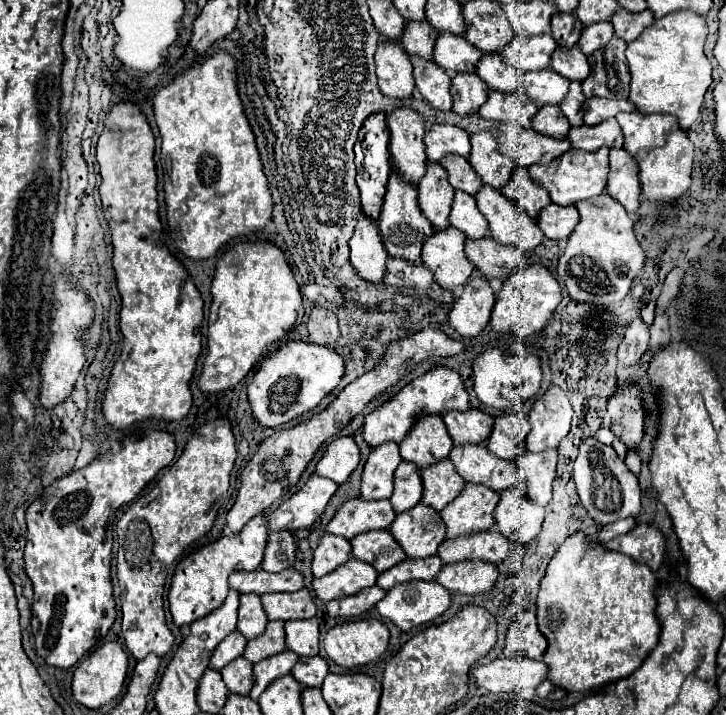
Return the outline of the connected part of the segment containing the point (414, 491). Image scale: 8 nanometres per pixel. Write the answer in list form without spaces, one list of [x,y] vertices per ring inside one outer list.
[[[403,460],[395,470],[395,488],[389,498],[393,508],[397,512],[413,508],[421,500],[421,492],[423,492],[423,482],[417,466]]]

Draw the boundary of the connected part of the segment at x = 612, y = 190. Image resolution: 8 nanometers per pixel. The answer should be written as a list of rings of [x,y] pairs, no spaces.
[[[611,148],[609,154],[611,170],[607,182],[607,194],[615,198],[627,212],[635,212],[639,208],[641,182],[639,182],[639,166],[635,158],[625,148]]]

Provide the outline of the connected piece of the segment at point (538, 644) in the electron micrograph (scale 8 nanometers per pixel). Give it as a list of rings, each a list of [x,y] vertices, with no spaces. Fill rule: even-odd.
[[[525,610],[517,616],[515,624],[507,630],[507,640],[505,640],[505,656],[507,658],[517,658],[517,656],[527,656],[541,660],[545,654],[547,640],[541,636],[537,630],[537,620],[535,620],[535,610]]]

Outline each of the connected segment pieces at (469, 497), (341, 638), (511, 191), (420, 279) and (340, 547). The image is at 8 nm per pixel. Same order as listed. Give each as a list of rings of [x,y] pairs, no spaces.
[[[467,482],[463,492],[441,510],[441,518],[447,524],[447,538],[491,530],[495,524],[493,510],[497,502],[499,494],[495,490]]]
[[[377,618],[349,620],[327,630],[325,652],[343,668],[365,666],[379,658],[389,644],[389,630]]]
[[[517,166],[513,170],[511,180],[501,188],[501,194],[519,202],[521,206],[525,206],[525,210],[531,218],[535,218],[535,214],[539,214],[539,210],[551,202],[547,190],[537,186],[531,180],[527,166]]]
[[[389,258],[383,282],[397,288],[429,288],[433,282],[433,274],[429,268],[425,268],[423,262],[405,262],[403,258]]]
[[[325,532],[313,558],[313,576],[325,576],[351,558],[351,544],[343,536]]]

